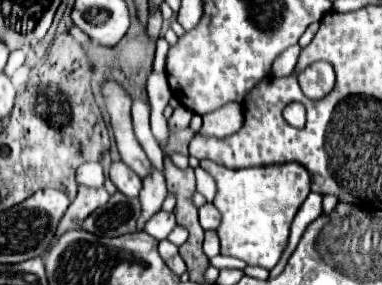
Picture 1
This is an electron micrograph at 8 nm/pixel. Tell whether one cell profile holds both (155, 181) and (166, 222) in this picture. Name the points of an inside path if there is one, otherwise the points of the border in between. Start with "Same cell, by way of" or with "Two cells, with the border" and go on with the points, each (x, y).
Two cells, with the border (143, 231), (144, 224), (154, 214), (156, 214), (156, 212), (159, 212), (162, 209)

